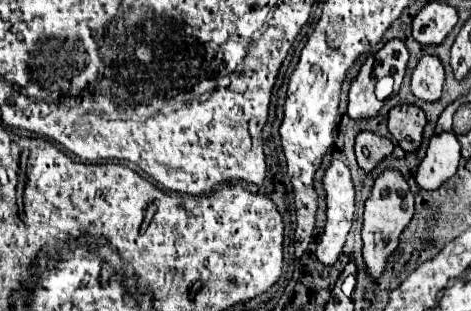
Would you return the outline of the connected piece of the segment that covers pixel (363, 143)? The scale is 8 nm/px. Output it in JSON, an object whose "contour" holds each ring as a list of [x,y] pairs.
{"contour":[[[363,131],[357,135],[355,143],[355,155],[357,163],[365,173],[371,173],[385,157],[393,153],[393,143],[385,137],[377,137],[369,131]]]}

